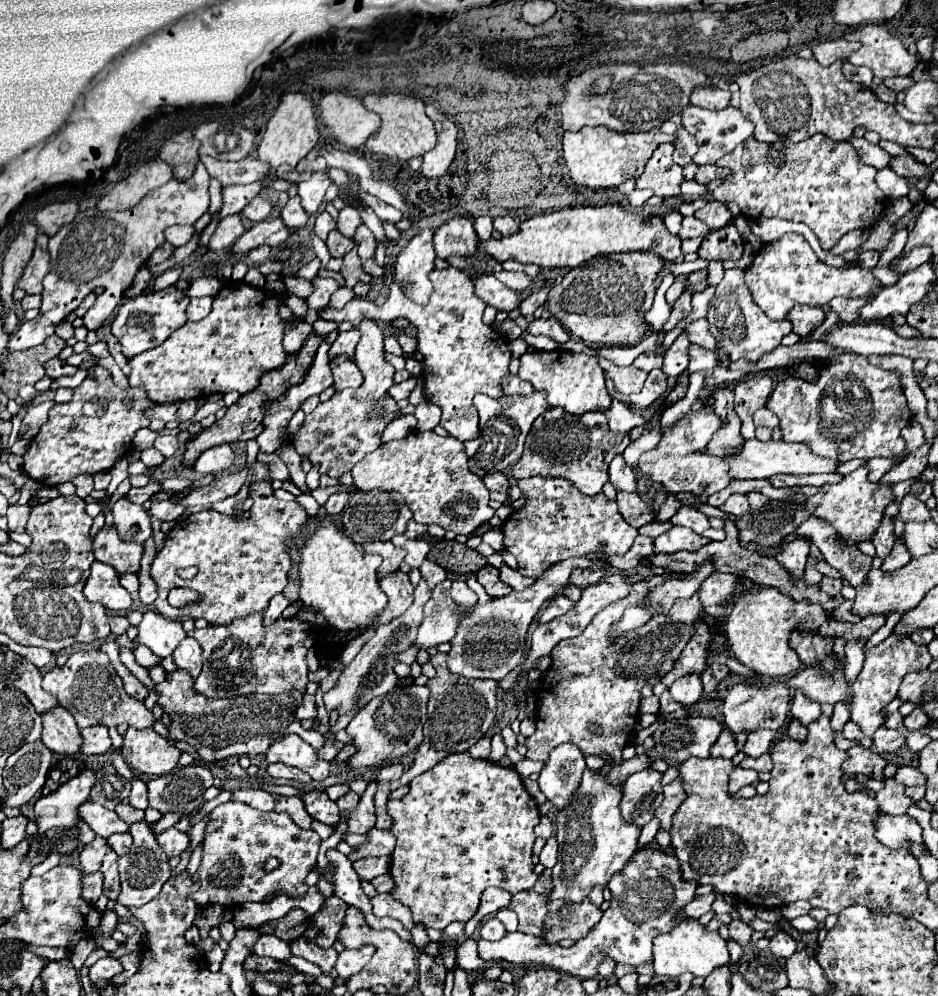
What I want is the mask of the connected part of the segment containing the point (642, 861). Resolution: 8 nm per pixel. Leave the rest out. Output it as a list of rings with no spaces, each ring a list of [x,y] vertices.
[[[647,845],[639,849],[629,865],[613,881],[609,881],[609,889],[613,893],[611,907],[603,911],[601,921],[587,933],[587,937],[579,939],[573,947],[563,949],[559,945],[547,945],[533,935],[525,933],[507,933],[501,941],[479,941],[479,955],[485,961],[509,961],[513,965],[547,965],[551,969],[575,975],[579,979],[597,977],[599,963],[607,957],[615,959],[623,965],[639,967],[643,963],[653,963],[651,947],[653,939],[661,933],[667,933],[677,923],[683,921],[683,907],[695,899],[697,881],[685,881],[681,875],[681,863],[673,853],[667,853],[659,847]]]

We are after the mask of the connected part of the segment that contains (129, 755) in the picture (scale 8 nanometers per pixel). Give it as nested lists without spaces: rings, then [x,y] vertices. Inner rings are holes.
[[[129,727],[123,739],[125,741],[121,755],[127,761],[127,765],[133,767],[137,773],[165,775],[177,765],[181,757],[181,751],[153,729]]]

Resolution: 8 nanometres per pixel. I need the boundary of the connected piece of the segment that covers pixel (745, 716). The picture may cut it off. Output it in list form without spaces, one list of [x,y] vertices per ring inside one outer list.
[[[739,683],[727,693],[723,703],[723,715],[725,715],[725,725],[735,735],[751,733],[757,729],[781,731],[789,719],[789,689],[785,689],[785,683],[777,683],[777,685]]]

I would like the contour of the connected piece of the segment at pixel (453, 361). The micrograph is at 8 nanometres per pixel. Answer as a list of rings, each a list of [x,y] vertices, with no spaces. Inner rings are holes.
[[[449,267],[445,271],[433,271],[431,275],[433,293],[429,305],[421,307],[409,299],[405,299],[401,287],[391,285],[391,293],[383,305],[376,306],[364,298],[355,297],[341,310],[327,306],[318,311],[319,319],[334,321],[337,324],[349,322],[358,326],[364,318],[393,321],[399,317],[409,319],[419,329],[419,351],[425,361],[423,383],[425,397],[443,409],[441,427],[449,431],[451,437],[459,441],[469,441],[477,437],[479,415],[473,407],[473,397],[477,393],[489,395],[493,399],[503,397],[501,381],[509,375],[509,341],[501,337],[499,331],[493,331],[489,325],[481,321],[485,311],[485,301],[475,295],[473,277],[467,273]]]

